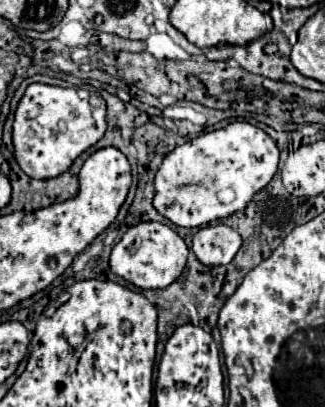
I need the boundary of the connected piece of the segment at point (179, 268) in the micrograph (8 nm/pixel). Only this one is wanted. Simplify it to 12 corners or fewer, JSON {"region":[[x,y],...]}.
{"region":[[161,222],[129,228],[111,270],[167,288],[187,266],[185,240]]}

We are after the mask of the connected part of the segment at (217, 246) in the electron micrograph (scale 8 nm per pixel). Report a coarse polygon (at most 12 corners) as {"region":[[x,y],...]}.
{"region":[[227,224],[205,226],[193,252],[205,266],[229,264],[241,236]]}

